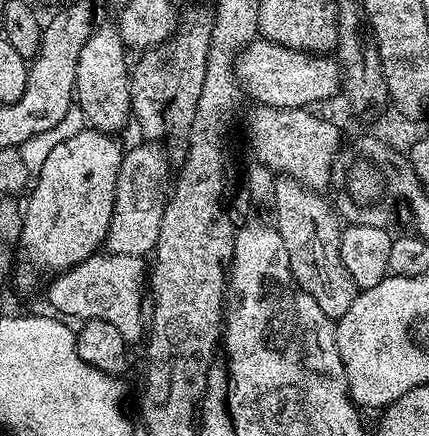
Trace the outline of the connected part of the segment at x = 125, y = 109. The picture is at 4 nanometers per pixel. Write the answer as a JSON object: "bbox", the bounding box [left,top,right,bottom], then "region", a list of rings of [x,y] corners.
{"bbox":[74,24,132,134],"region":[[[115,24],[93,28],[82,55],[78,55],[78,71],[74,86],[74,101],[82,111],[85,122],[99,133],[119,134],[124,124],[132,117],[130,99],[130,65],[124,62],[126,46]]]}

